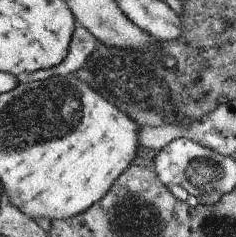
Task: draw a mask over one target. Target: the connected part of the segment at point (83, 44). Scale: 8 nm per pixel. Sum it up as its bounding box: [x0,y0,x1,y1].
[29,25,98,82]

